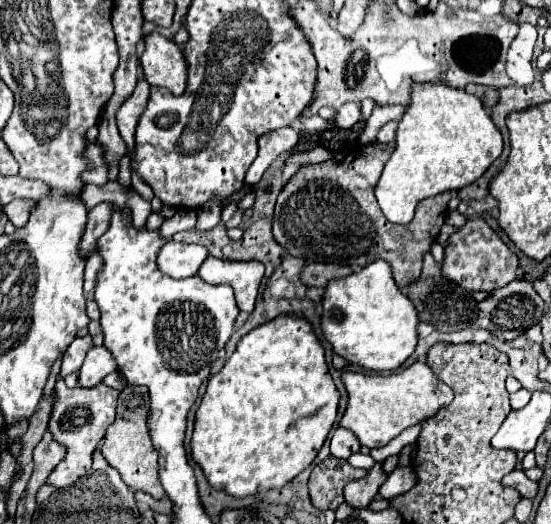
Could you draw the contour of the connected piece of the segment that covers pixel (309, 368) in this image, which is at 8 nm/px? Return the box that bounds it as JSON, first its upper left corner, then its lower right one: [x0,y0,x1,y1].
[192,316,340,498]

